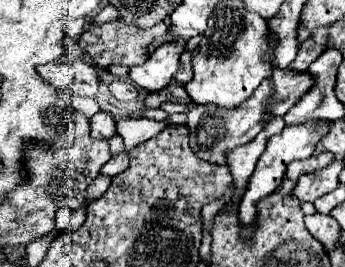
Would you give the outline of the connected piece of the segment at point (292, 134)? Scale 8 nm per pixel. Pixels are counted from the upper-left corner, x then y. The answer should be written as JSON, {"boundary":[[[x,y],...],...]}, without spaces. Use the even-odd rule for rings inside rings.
{"boundary":[[[306,122],[300,126],[284,126],[284,130],[276,136],[272,136],[266,144],[264,154],[260,156],[254,174],[250,176],[248,182],[248,190],[240,200],[240,220],[244,220],[244,236],[252,236],[252,220],[256,220],[256,202],[264,196],[270,196],[284,180],[284,172],[288,168],[290,162],[294,160],[306,160],[308,156],[312,156],[314,146],[318,144],[318,140],[326,134],[328,126],[326,124],[316,124],[316,122]]]}

